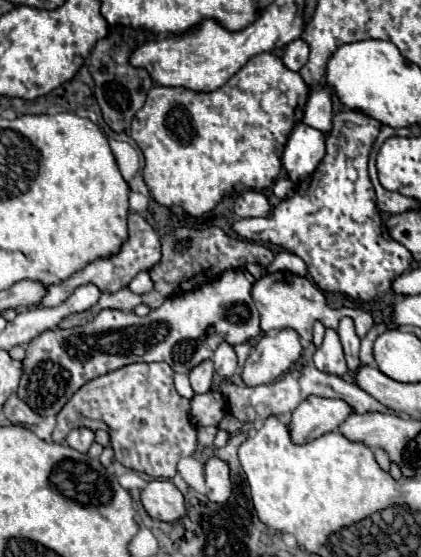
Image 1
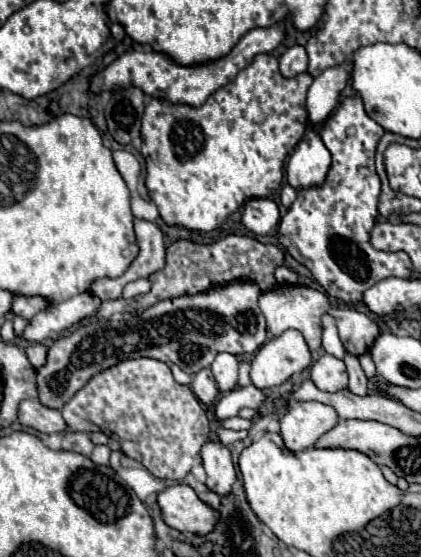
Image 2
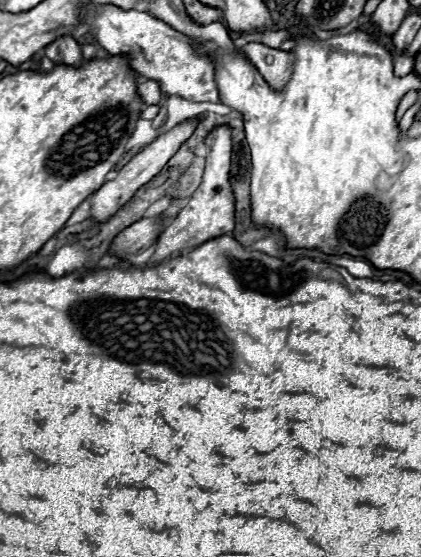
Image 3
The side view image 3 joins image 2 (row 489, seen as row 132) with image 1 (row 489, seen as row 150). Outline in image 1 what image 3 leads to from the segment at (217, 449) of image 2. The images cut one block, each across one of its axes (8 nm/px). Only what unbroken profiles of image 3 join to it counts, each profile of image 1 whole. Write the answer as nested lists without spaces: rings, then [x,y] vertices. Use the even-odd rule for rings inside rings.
[[[210,458],[206,462],[206,486],[208,486],[208,500],[224,504],[230,498],[232,492],[232,482],[230,482],[230,470],[228,464]]]

